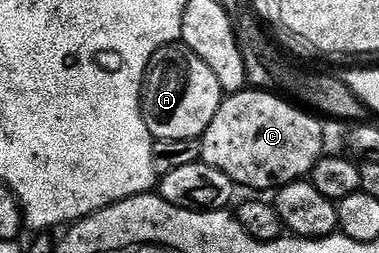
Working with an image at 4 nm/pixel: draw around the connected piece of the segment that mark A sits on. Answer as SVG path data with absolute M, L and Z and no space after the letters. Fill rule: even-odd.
M169 45L159 47L150 57L140 86L140 112L153 140L199 139L214 121L226 92L218 85L210 65L202 61L189 47Z

